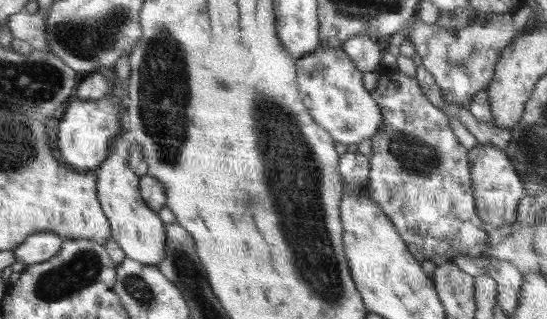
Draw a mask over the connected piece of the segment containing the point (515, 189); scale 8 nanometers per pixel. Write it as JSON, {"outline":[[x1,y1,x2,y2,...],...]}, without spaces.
{"outline":[[491,144,478,145,468,150,470,177,476,202,476,214,487,223,488,228,513,224,517,218,519,201,525,196,521,179,505,150]]}

